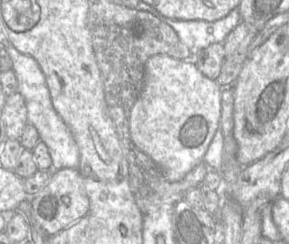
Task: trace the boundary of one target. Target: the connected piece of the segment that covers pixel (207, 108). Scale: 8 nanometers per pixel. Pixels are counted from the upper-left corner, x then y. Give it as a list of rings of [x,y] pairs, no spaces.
[[[153,55],[145,63],[144,81],[130,113],[130,135],[170,182],[180,181],[199,163],[220,127],[221,90],[216,80],[203,75],[193,60]]]

